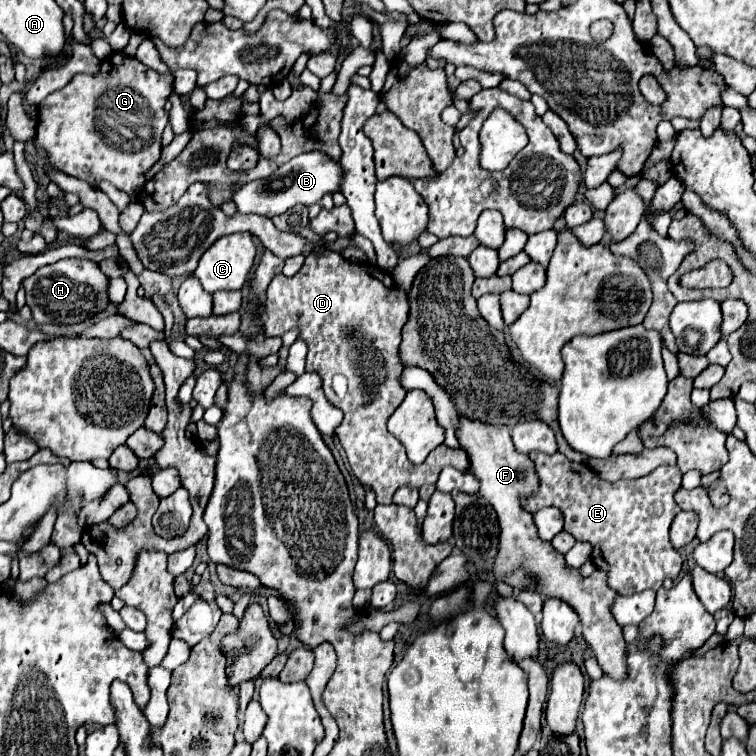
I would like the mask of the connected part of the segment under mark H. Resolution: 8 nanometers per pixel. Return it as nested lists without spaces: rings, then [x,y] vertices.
[[[64,258],[56,264],[42,266],[38,272],[24,280],[26,304],[30,306],[36,324],[72,326],[86,322],[106,310],[106,306],[110,304],[108,284],[110,284],[108,276],[98,268],[96,262]]]

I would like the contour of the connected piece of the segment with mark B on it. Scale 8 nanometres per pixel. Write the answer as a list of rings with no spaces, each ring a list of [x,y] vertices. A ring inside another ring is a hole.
[[[312,150],[312,152],[304,152],[304,154],[288,160],[268,178],[254,180],[254,182],[240,186],[234,192],[234,202],[236,202],[240,214],[262,214],[262,216],[272,218],[272,216],[278,216],[278,214],[290,210],[294,204],[310,206],[310,204],[320,202],[324,194],[338,192],[342,178],[344,178],[344,168],[340,166],[340,162],[334,162],[324,152]]]

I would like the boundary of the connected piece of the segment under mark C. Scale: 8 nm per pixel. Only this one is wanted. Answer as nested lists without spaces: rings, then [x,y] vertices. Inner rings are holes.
[[[250,232],[222,236],[218,242],[214,242],[208,248],[208,252],[204,252],[204,256],[200,258],[198,268],[192,272],[192,276],[196,276],[202,284],[202,288],[210,294],[220,292],[220,290],[240,290],[248,278],[248,272],[252,270],[254,256],[256,256],[256,248],[254,248]]]

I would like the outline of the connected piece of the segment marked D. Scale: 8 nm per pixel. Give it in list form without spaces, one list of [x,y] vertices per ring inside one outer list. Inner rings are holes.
[[[326,250],[322,256],[306,256],[304,266],[294,276],[278,274],[268,290],[266,290],[266,320],[264,320],[264,334],[266,336],[284,336],[288,330],[298,328],[298,338],[308,344],[308,358],[306,358],[306,372],[316,372],[322,378],[324,394],[330,404],[338,406],[344,412],[342,424],[336,428],[336,436],[346,450],[346,458],[354,476],[368,488],[376,492],[378,504],[388,504],[394,492],[402,486],[426,486],[436,484],[438,474],[444,466],[454,466],[462,472],[470,472],[468,456],[462,448],[448,448],[440,444],[430,452],[430,456],[420,464],[412,464],[406,456],[404,446],[388,432],[386,422],[390,414],[402,404],[406,390],[400,382],[404,372],[404,362],[400,358],[400,342],[402,342],[402,326],[408,318],[408,302],[406,292],[398,288],[392,276],[370,262],[350,262],[338,252]],[[342,374],[346,378],[346,394],[338,396],[332,388],[332,378]]]

